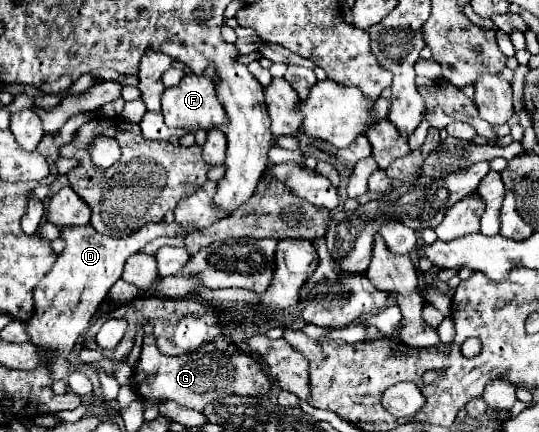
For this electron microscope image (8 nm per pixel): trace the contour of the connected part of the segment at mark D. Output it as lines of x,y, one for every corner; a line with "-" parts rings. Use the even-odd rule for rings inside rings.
147,223
135,235
129,235
125,239
99,235
91,225
59,231
67,247
61,255
57,255
53,269
39,281
35,289
35,315
27,325
27,333
31,337
31,343
45,349
47,355
69,359
75,341
79,337
85,337
85,329
91,325
91,317
105,301
107,291
115,281
121,279
123,263
127,261
127,257
141,251
157,237
177,237
181,229
177,229
177,223

